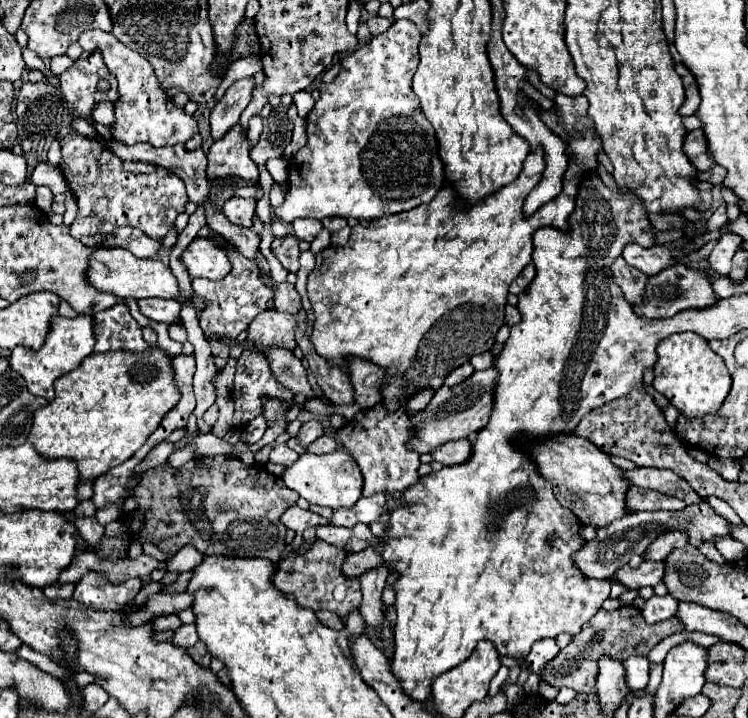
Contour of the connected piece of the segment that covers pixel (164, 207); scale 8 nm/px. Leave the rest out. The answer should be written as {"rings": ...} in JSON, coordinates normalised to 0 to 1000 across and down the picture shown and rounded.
{"rings":[[[95,185],[82,196],[82,216],[79,235],[106,286],[95,327],[116,344],[130,344],[156,316],[183,316],[199,330],[221,330],[237,299],[247,294],[250,269],[245,266],[245,252],[234,241],[218,238],[218,233],[162,224],[132,199]]]}

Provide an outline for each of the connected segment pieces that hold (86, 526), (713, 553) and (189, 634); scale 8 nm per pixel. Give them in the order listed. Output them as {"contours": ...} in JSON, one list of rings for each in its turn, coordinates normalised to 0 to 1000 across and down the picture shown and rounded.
{"contours":[[[[100,720],[100,731],[111,751],[119,756],[119,762],[132,762],[140,737],[127,726],[127,720]]],[[[937,756],[937,759],[934,759],[934,767],[937,767],[948,781],[953,781],[953,784],[959,784],[959,787],[969,787],[969,784],[972,784],[969,776],[967,776],[956,762],[951,762],[948,756]]],[[[242,870],[242,873],[231,882],[229,893],[231,893],[231,898],[237,898],[237,901],[242,901],[242,904],[258,901],[258,898],[266,893],[266,890],[263,890],[263,879],[261,879],[261,870]]]]}

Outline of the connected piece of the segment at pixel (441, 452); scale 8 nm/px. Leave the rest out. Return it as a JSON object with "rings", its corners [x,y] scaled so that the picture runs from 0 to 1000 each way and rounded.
{"rings":[[[611,611],[608,617],[595,617],[592,623],[584,623],[576,628],[579,639],[592,648],[611,648],[616,642],[624,642],[624,634],[630,631],[627,611]]]}

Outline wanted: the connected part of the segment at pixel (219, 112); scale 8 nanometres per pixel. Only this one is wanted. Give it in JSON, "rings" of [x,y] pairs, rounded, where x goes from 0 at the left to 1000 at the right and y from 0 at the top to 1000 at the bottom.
{"rings":[[[338,107],[317,110],[298,132],[298,138],[282,155],[282,188],[285,194],[295,194],[317,169],[325,152],[336,141],[336,127],[341,124]]]}

